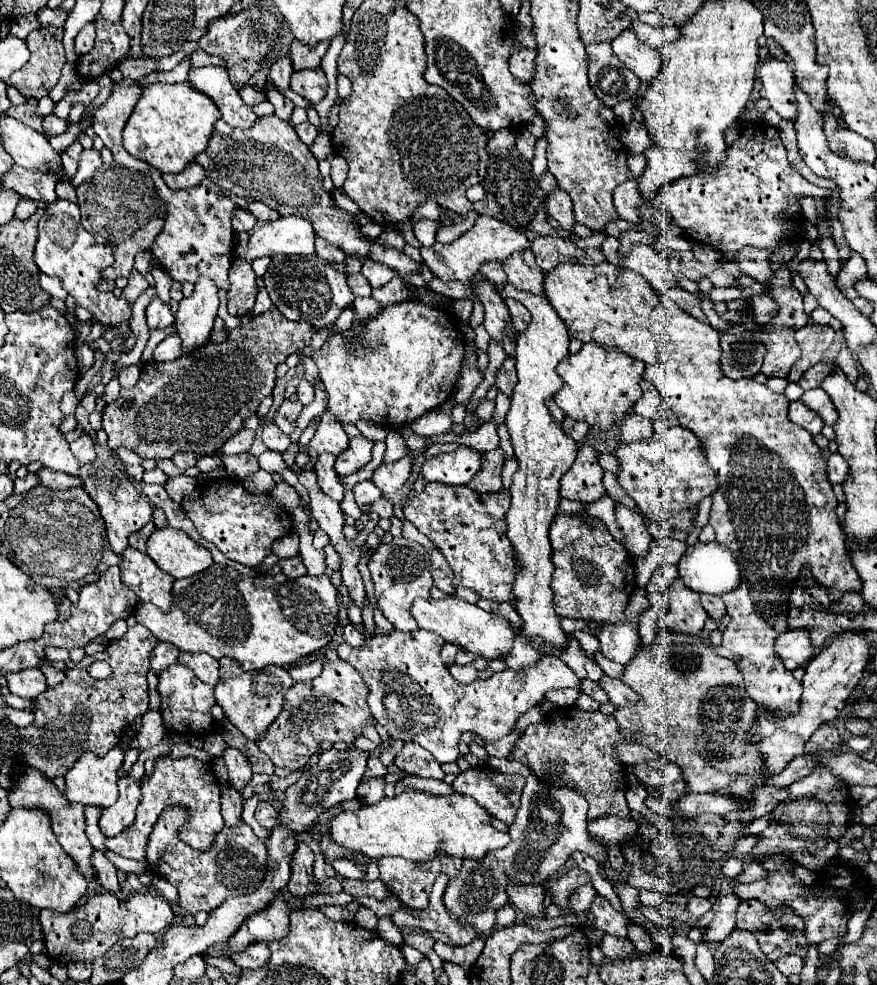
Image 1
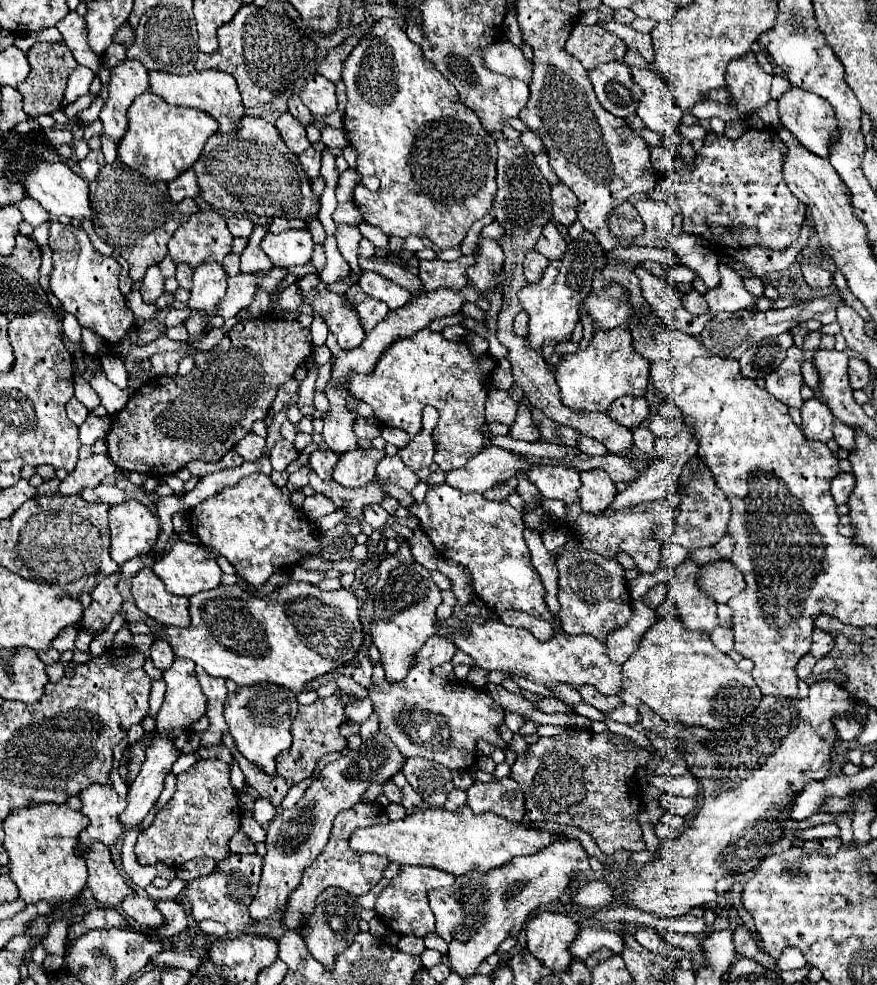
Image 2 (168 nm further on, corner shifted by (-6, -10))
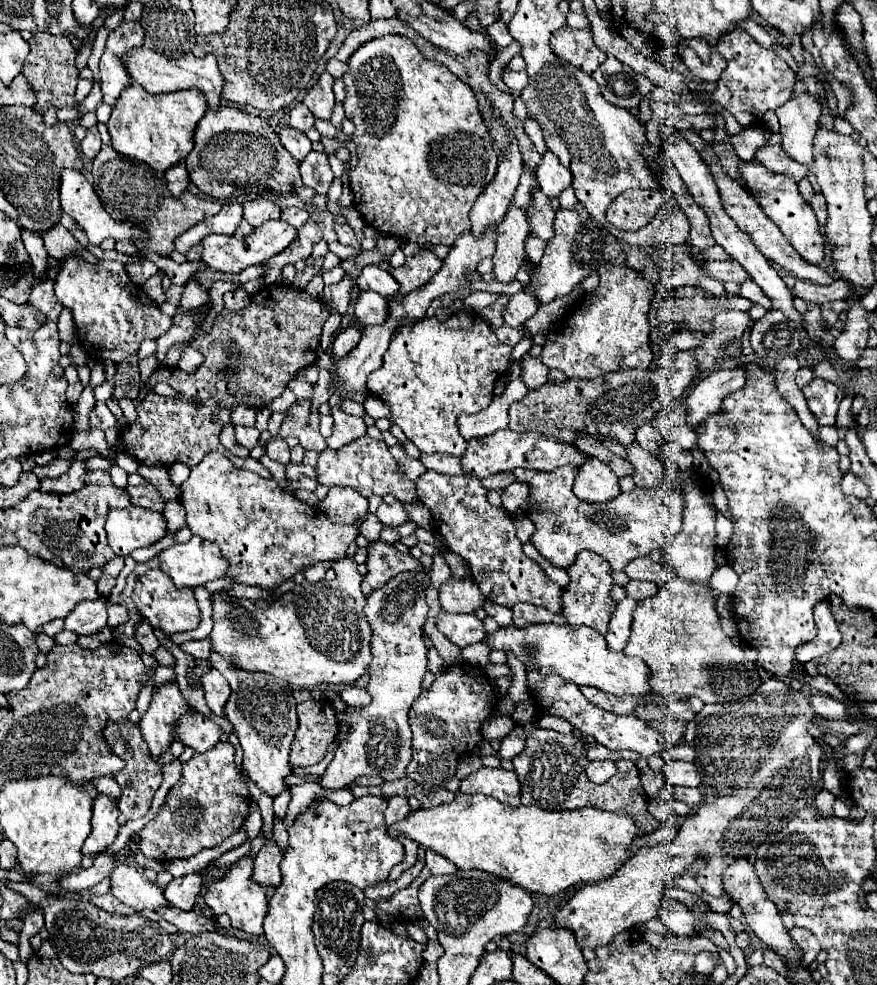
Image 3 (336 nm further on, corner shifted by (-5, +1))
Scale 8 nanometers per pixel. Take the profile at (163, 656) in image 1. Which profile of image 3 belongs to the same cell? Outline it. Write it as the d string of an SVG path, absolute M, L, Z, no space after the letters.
M141 620L139 626L135 628L135 640L141 644L143 652L147 652L147 654L153 654L159 648L159 640L155 638L153 628L149 626L147 620Z

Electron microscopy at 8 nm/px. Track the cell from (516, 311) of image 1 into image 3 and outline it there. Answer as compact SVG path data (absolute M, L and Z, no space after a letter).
M525 290L511 296L509 304L503 310L503 320L509 326L521 326L527 318L531 318L537 312L537 302L531 294L527 294Z

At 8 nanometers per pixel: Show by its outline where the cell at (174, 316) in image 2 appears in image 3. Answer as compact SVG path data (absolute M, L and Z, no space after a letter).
M189 280L183 294L181 294L181 306L183 308L197 308L199 304L209 302L209 292L205 286L201 286L199 280Z

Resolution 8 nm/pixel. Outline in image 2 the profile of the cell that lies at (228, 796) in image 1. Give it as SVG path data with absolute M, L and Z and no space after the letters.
M238 831L232 839L230 839L230 851L236 851L236 853L254 853L254 843L252 839L244 833L244 831Z

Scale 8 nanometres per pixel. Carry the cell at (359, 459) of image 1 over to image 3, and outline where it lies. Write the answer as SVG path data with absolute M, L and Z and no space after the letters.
M363 436L357 438L353 442L349 442L347 446L339 448L339 450L331 450L325 448L319 454L319 462L317 462L317 482L325 484L325 486L341 486L341 488L353 488L357 490L361 496L369 498L371 494L377 496L385 496L385 494L393 494L399 502L411 504L417 502L417 494L415 494L415 482L411 482L397 466L397 462L393 460L393 456L389 454L389 448L383 440L373 440L371 436Z

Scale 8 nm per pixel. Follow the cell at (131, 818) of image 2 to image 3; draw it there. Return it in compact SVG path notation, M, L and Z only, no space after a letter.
M165 682L153 692L149 710L143 714L139 726L155 760L173 742L173 722L185 712L187 704L175 682Z

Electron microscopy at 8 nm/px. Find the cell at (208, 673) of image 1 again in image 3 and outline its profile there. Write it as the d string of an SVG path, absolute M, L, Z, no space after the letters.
M211 668L207 674L203 674L201 686L203 686L205 702L207 702L209 710L215 716L225 716L223 714L223 706L229 700L229 694L231 694L231 688L229 688L227 680L215 668Z

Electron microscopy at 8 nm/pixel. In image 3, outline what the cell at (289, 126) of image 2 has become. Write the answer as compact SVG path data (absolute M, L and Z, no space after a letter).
M283 128L279 132L279 140L281 144L289 150L289 154L293 154L293 158L301 164L303 158L311 152L311 140L303 134L303 132L297 132L293 128Z

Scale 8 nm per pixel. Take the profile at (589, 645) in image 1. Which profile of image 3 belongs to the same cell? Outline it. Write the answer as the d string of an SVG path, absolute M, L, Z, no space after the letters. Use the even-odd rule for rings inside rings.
M533 624L533 626L527 626L527 628L499 628L495 634L489 634L485 644L489 644L491 648L497 648L497 650L511 650L525 666L533 666L533 668L539 668L541 674L559 674L561 678L573 682L573 684L579 684L579 686L593 686L593 688L599 688L603 692L609 692L609 694L615 694L615 696L625 696L625 694L633 694L633 696L645 696L645 694L651 694L651 688L649 688L649 666L643 662L643 660L637 660L637 658L629 658L625 656L623 652L611 652L605 644L605 638L601 634L597 634L593 628L587 628L587 626L555 626L555 624ZM527 646L533 646L535 648L535 654L529 656L525 652Z

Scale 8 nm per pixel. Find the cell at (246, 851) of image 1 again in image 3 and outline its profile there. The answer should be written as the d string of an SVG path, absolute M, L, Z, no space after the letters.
M241 858L227 874L225 878L211 882L205 894L205 904L219 916L219 914L227 914L233 922L233 928L239 928L247 934L253 936L261 936L263 934L263 920L269 912L269 904L267 904L267 896L265 896L265 888L261 888L255 880L253 880L253 860L251 858Z

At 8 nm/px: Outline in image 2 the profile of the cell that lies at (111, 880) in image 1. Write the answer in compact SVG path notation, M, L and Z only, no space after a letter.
M130 895L130 899L124 899L120 903L120 909L124 911L124 915L136 919L144 927L158 927L164 923L164 917L158 913L156 903L150 897Z

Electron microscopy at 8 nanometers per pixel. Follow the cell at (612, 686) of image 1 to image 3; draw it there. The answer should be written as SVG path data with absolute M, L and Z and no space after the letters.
M765 680L755 690L755 694L747 696L745 700L729 704L705 704L705 708L697 714L695 724L697 736L693 740L693 748L695 766L701 776L701 808L683 822L677 840L653 848L639 848L639 852L631 860L627 860L611 878L587 884L569 898L569 902L557 912L553 928L571 930L579 948L605 946L619 932L625 932L635 924L643 924L655 918L661 900L665 898L667 882L673 876L687 872L699 852L707 856L707 866L697 874L697 882L703 888L703 892L711 896L721 896L721 874L731 862L735 862L741 856L751 856L753 844L757 848L769 834L775 834L781 828L785 828L785 824L791 820L793 814L797 814L797 810L815 804L815 796L823 788L821 766L825 752L807 732L807 726L813 724L811 706L807 702L795 702L793 692L785 700L785 684L781 680Z

